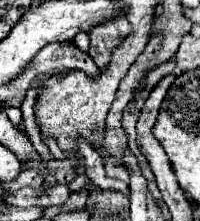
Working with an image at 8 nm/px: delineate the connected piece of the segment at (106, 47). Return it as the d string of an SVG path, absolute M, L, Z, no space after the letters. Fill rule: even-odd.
M116 17L94 27L90 33L90 57L104 71L108 67L108 59L112 57L112 47L116 47L116 39L124 39L128 35L128 19Z

